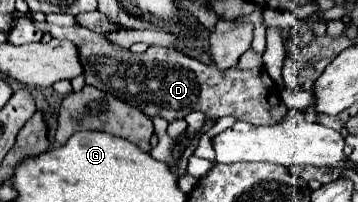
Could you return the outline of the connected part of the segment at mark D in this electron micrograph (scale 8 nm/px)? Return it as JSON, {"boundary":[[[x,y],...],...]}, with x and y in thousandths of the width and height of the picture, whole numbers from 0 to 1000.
{"boundary":[[[198,129],[193,168],[154,149],[154,188],[193,188],[215,248],[232,327],[237,406],[304,455],[327,485],[344,485],[360,515],[394,535],[411,574],[450,564],[466,594],[511,584],[534,545],[578,564],[578,594],[606,594],[617,574],[651,574],[712,624],[757,624],[796,584],[802,525],[785,495],[785,446],[768,416],[768,515],[757,515],[763,396],[740,337],[662,347],[640,337],[612,356],[595,327],[578,327],[545,287],[528,287],[483,238],[416,228],[399,267],[372,267],[355,238],[316,218],[288,168],[265,168],[226,129]]]}

